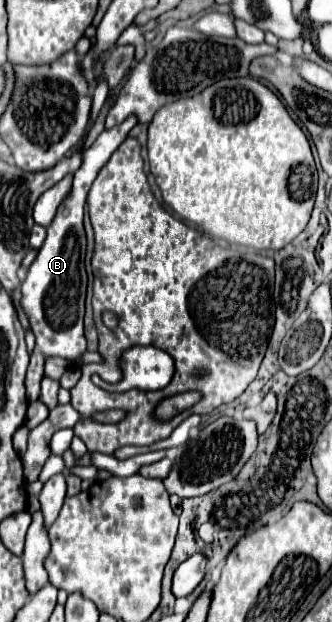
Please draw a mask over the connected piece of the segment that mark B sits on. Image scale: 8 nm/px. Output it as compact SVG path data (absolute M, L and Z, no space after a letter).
M127 117L117 127L105 129L91 147L81 151L81 167L73 173L71 191L57 209L53 223L47 227L47 237L37 251L35 261L29 267L29 273L21 285L21 305L29 315L31 329L35 335L35 351L30 357L25 377L26 395L29 402L39 399L41 381L44 377L44 362L51 357L63 357L71 363L77 363L81 355L87 351L87 341L83 333L83 313L85 313L85 291L87 291L87 277L83 267L85 255L85 229L83 229L83 213L85 213L85 199L95 181L99 169L109 161L113 151L123 143L127 133L137 125L137 117Z

